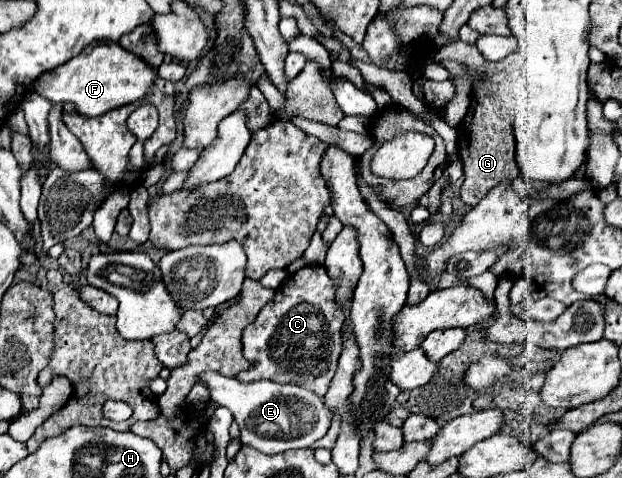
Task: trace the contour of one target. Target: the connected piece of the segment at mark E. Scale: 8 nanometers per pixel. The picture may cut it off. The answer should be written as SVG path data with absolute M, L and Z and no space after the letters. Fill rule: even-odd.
M202 372L198 382L208 386L210 400L228 408L240 428L240 442L248 444L264 454L280 454L292 448L308 448L320 440L330 428L330 412L322 404L320 396L294 384L276 382L250 382L242 384L236 378L226 378L218 372Z

